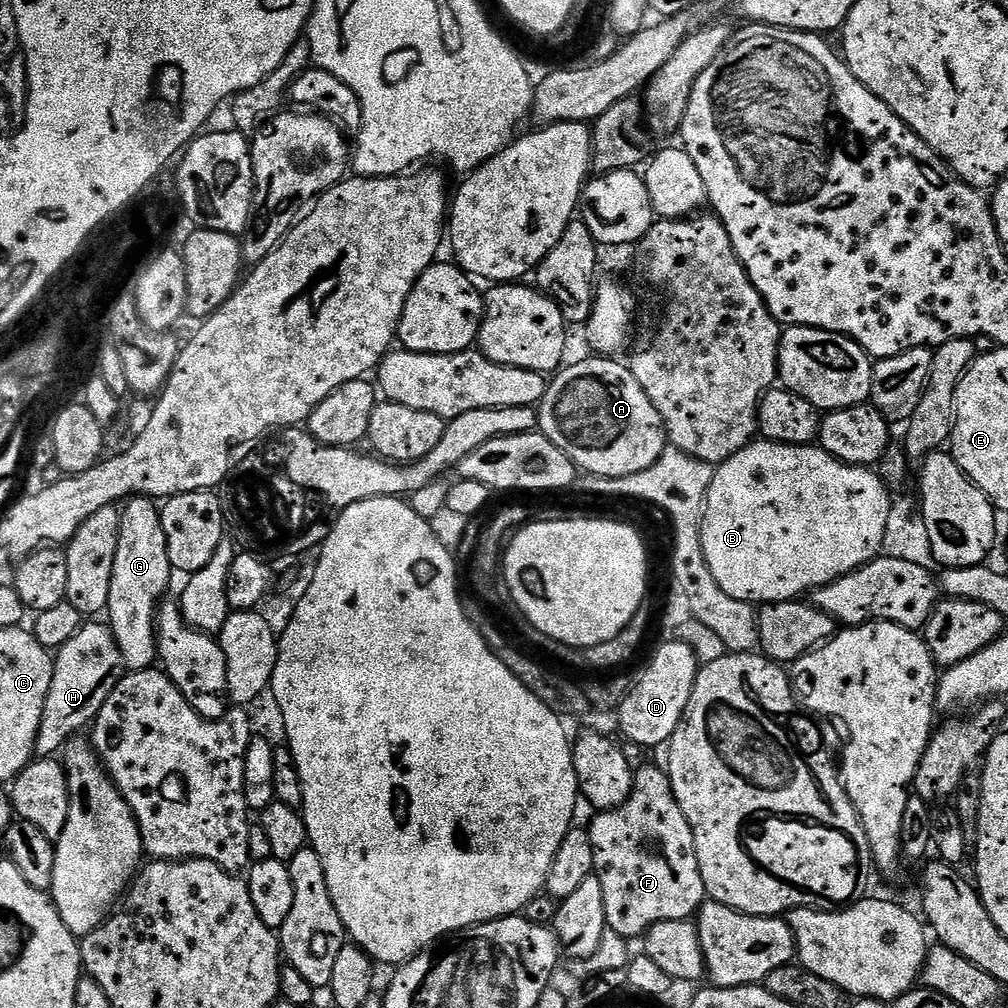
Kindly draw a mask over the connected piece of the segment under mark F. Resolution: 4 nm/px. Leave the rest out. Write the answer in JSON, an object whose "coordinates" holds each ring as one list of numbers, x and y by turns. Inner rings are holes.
{"coordinates":[[663,767,635,769,632,793,622,806,611,812,600,812,588,828,590,840,596,850,595,875,600,877,605,898,607,927,613,928,625,938,643,937,658,922,692,920,705,903,706,893,698,866,698,854,694,846,694,834,686,814,674,798,670,778]]}

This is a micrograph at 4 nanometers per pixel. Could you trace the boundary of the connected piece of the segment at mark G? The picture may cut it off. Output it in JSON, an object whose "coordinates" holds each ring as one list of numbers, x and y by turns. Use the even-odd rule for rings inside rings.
{"coordinates":[[147,496,131,497,120,508,118,555,114,557,114,578,110,578,110,602,106,609,106,620,117,640,125,669,141,672,142,669,151,668,157,663,156,613,158,605,165,599,164,591,167,590,172,576,174,577,174,569,170,562,170,554,166,550,166,530,162,530,162,518,157,501]]}

